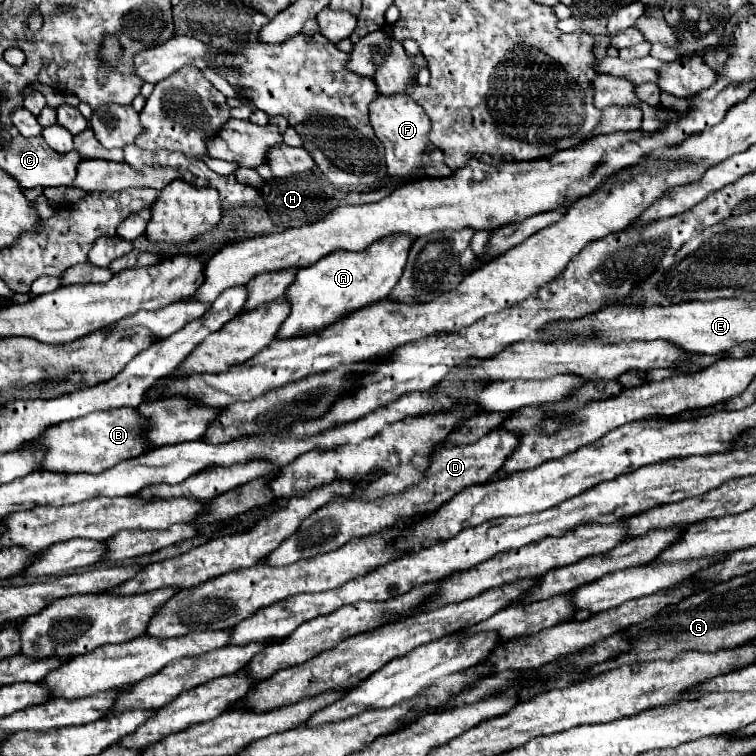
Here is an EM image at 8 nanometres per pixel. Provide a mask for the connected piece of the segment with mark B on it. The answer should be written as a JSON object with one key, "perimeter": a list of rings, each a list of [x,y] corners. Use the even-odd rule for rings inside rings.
{"perimeter":[[[118,408],[112,410],[112,414],[108,412],[94,412],[82,418],[74,418],[70,422],[62,422],[58,426],[50,426],[48,430],[42,432],[40,438],[36,438],[36,442],[24,442],[22,448],[28,450],[42,450],[42,468],[50,470],[50,472],[88,472],[88,474],[100,474],[112,466],[116,466],[122,460],[140,456],[146,450],[144,444],[144,430],[140,426],[138,414],[134,412],[134,408]]]}

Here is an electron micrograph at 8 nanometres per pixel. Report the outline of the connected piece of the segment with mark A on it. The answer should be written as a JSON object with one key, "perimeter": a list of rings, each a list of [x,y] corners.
{"perimeter":[[[394,234],[382,238],[382,242],[374,242],[374,246],[368,246],[364,252],[334,252],[310,268],[298,270],[294,282],[284,292],[290,314],[282,322],[276,340],[322,330],[352,310],[386,300],[402,276],[412,242],[414,238],[406,234]]]}

